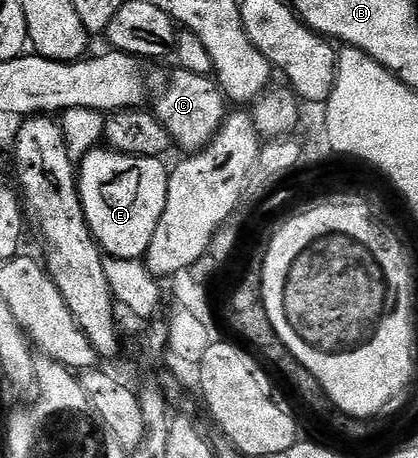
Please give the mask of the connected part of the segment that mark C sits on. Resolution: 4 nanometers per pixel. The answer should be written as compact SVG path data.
M173 68L167 74L149 75L148 86L152 91L152 113L170 133L173 145L179 146L183 155L201 154L216 136L228 113L228 102L213 77L181 68Z

